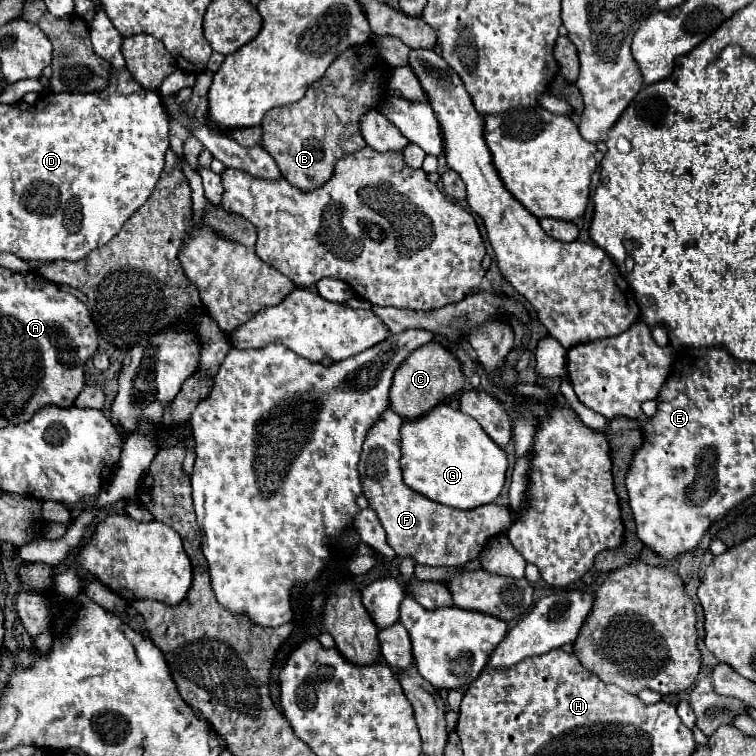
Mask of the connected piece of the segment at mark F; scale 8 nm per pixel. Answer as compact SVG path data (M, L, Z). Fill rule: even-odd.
M388 408L368 430L358 464L362 494L386 530L388 544L398 558L410 556L416 564L424 566L464 566L466 562L476 560L490 538L512 526L510 508L486 504L474 510L450 510L448 506L430 502L406 488L400 470L400 426L402 418Z

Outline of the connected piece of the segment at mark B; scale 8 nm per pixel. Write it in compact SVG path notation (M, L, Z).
M374 42L352 46L350 50L342 52L334 64L330 64L326 74L308 88L306 96L300 102L294 102L290 106L278 106L266 114L266 118L262 120L260 146L274 158L282 176L292 186L300 190L314 190L322 186L332 176L334 166L340 158L356 150L362 150L366 146L366 140L362 138L362 132L360 132L360 118L368 110L376 110L382 104L382 98L388 96L388 90L384 88L386 88L390 70L392 68L380 58Z

